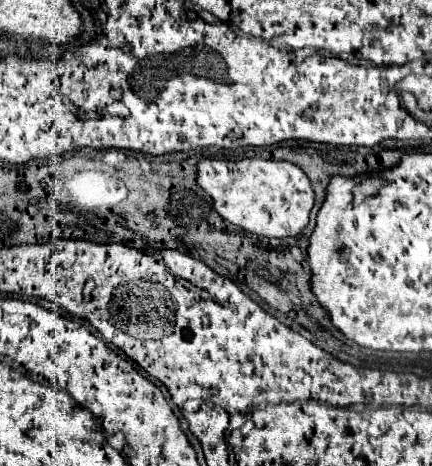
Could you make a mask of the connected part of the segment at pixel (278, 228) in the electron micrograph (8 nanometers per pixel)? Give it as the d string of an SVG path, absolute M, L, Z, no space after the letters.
M203 158L198 163L198 185L214 199L216 211L226 221L262 237L298 235L308 225L314 207L314 189L308 175L288 161Z

